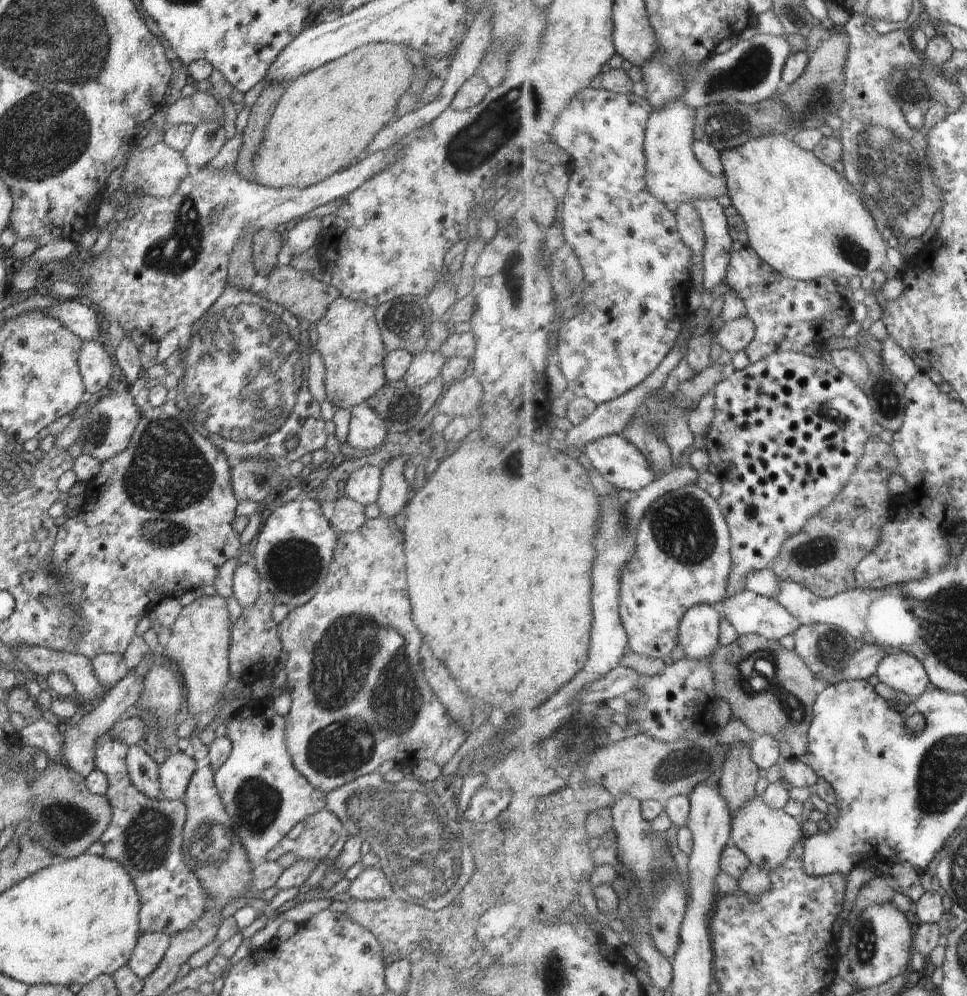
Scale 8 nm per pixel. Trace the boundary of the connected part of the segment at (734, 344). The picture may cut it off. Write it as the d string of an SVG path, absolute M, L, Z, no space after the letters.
M746 316L734 322L724 323L717 340L725 350L735 355L745 352L750 346L750 343L755 339L756 333L755 322Z

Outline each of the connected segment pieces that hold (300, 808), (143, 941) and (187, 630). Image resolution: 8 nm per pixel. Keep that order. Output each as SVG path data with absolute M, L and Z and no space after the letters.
M251 700L248 703L244 703L236 713L231 716L231 718L225 722L227 726L227 733L225 737L229 738L229 741L232 743L232 750L229 754L229 757L226 759L226 762L216 772L214 772L214 780L216 788L218 789L220 798L224 803L226 812L231 820L231 825L233 828L233 835L236 835L242 843L246 854L248 855L249 861L251 862L252 868L254 866L262 864L264 861L268 860L266 858L270 849L273 849L282 838L286 837L288 832L298 824L298 822L302 822L302 820L306 820L309 816L320 812L327 808L327 802L325 801L327 793L318 790L315 786L312 786L311 783L308 782L307 778L304 778L304 775L301 775L294 766L292 759L290 758L289 752L287 751L286 737L285 737L285 718L283 716L278 715L274 710L272 710L271 704L269 702L264 701L255 701Z
M160 931L140 935L127 962L128 968L144 980L164 958L170 938L169 934Z
M218 593L214 596L202 595L182 607L169 630L169 639L162 658L174 664L181 674L186 687L186 702L190 716L211 712L232 674L229 646L233 623L230 621L226 601L226 598Z

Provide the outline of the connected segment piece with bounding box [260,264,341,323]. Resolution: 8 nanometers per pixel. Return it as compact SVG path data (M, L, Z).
M291 264L276 266L273 268L268 278L266 289L260 293L265 299L273 303L286 307L299 321L316 322L324 318L331 302L341 296L338 289L331 284L319 281L312 277L311 272L301 271L294 268Z

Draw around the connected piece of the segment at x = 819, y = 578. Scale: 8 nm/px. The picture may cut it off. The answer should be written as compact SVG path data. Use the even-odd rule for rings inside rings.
M876 433L867 442L867 449L864 456L852 475L851 481L842 489L842 492L835 498L835 502L822 510L819 515L812 517L810 522L791 539L784 543L779 558L772 562L772 568L777 572L780 579L794 581L803 584L814 591L818 596L834 598L846 591L856 588L854 572L869 554L882 544L883 526L892 516L886 512L886 505L890 500L890 486L888 480L894 473L898 473L899 458L892 444L888 444Z

